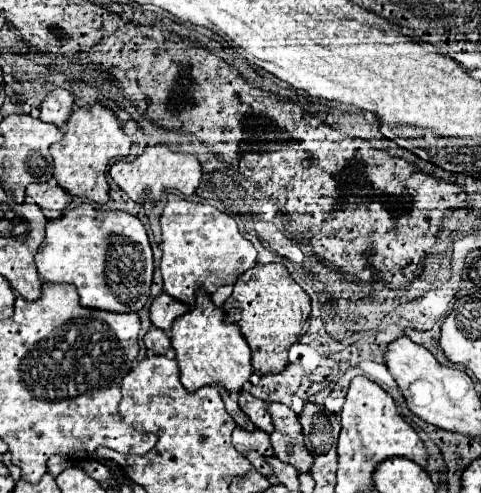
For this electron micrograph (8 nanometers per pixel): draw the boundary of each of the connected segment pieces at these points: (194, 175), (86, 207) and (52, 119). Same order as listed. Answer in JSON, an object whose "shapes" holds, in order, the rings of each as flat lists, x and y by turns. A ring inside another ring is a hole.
{"shapes":[[[159,144,159,146,145,148,145,152,131,162,117,160,111,166,111,178,133,202,157,204,161,200,161,196,169,190,179,190,181,194,187,194,187,196,195,194,195,190,199,188,199,182,201,182,201,164,193,154,175,152,173,148]],[[81,204,75,210,65,212,59,220,47,224,45,240,35,254,35,264,43,282,49,284,73,284,79,292,79,302,85,308,109,310,109,312,139,312,149,296,153,282,153,252,147,232,137,216,127,212,105,212,91,204]],[[57,88,53,90,49,96,45,96,45,100,41,102,41,120,43,122,49,122,49,124,55,124,57,128,61,128,67,120,69,120,69,114,73,112,73,96,69,90,63,90,63,88]]]}

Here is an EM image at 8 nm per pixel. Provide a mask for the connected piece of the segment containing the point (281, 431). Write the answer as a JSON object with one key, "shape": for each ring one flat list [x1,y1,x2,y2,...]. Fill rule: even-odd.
{"shape":[[279,402,269,404,269,414,275,424,275,430,271,434,275,456,281,462,291,464,297,470,297,474,311,472,313,456,303,444,303,432,301,432,297,414,289,406,279,404]]}

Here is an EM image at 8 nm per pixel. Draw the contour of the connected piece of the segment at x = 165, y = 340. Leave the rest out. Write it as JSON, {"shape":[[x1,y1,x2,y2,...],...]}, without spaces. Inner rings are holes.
{"shape":[[151,326,151,330,145,334,143,342,145,342,147,350,153,350,155,354,167,354,169,348,171,348,169,336,167,336,163,330,155,328,155,326]]}

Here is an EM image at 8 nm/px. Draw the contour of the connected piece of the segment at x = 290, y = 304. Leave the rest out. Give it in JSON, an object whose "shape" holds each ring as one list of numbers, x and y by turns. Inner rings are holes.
{"shape":[[255,264,237,278,233,294,225,300,225,314,229,322,239,324,257,372,281,372,289,364,287,350,309,328,311,302,305,290,289,276,283,264]]}

